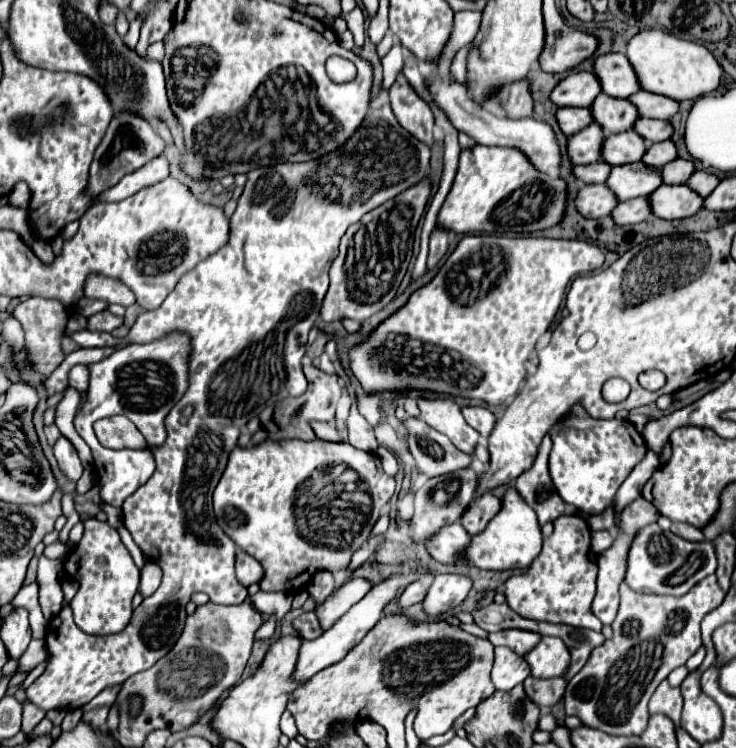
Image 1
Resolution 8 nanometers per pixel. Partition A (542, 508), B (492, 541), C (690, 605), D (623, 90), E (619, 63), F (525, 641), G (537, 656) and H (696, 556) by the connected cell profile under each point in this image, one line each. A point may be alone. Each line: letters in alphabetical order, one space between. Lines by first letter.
A
B
C
D E
F
G
H

